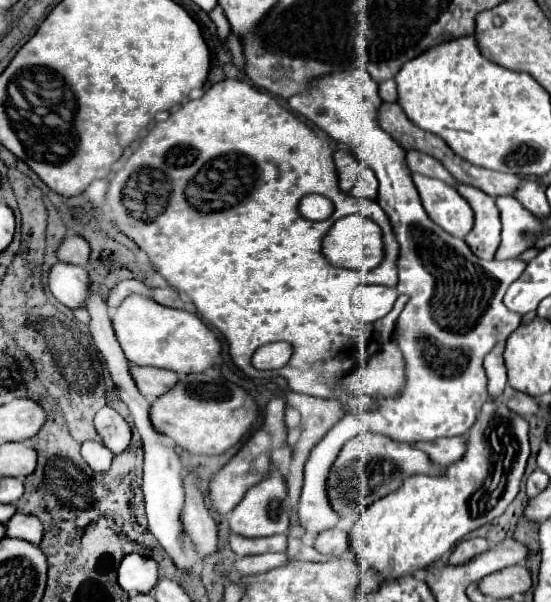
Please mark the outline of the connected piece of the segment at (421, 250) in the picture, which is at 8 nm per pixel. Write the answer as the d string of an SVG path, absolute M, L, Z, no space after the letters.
M362 68L350 70L350 72L336 72L336 74L324 76L322 80L314 80L312 88L306 94L292 96L288 100L292 110L312 120L318 128L328 132L334 140L350 144L356 156L376 172L376 178L380 182L378 204L388 214L388 220L396 230L396 242L400 242L400 258L396 262L398 290L410 296L406 302L406 308L396 320L396 332L392 336L392 342L400 348L404 358L402 392L392 398L374 396L372 398L376 404L374 410L346 414L326 434L326 436L338 436L342 444L360 432L384 434L388 438L394 438L396 442L418 442L418 440L434 440L442 436L462 436L476 420L476 414L482 402L488 398L488 388L486 388L488 378L482 366L484 356L496 346L496 342L506 340L520 326L520 320L522 320L522 314L508 310L502 298L508 286L518 278L518 274L526 270L526 262L520 258L490 260L490 262L480 260L472 254L472 250L464 240L450 236L428 218L426 210L422 208L418 190L412 182L410 170L406 166L404 148L400 148L400 144L392 140L392 136L388 136L376 124L376 110L380 102L382 100L378 96L378 84Z

